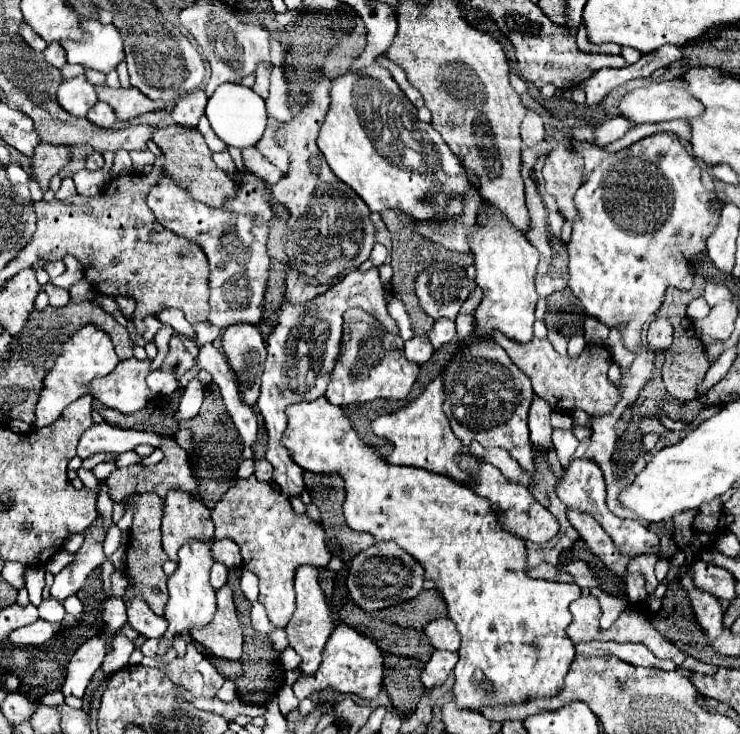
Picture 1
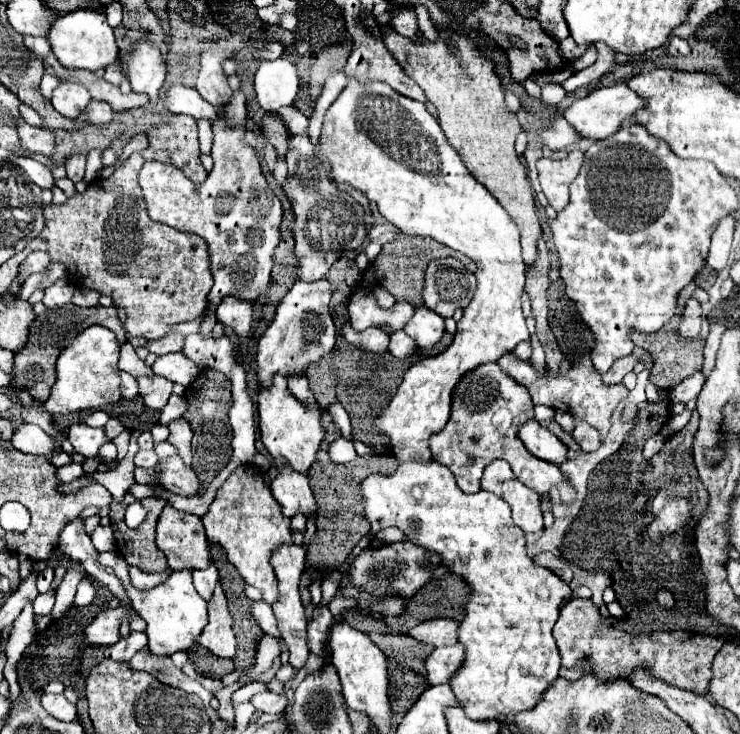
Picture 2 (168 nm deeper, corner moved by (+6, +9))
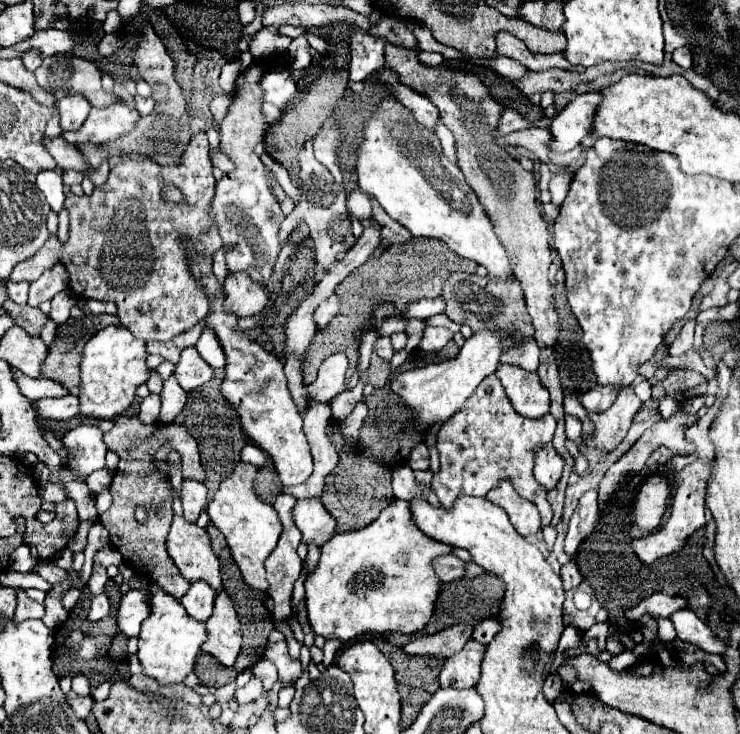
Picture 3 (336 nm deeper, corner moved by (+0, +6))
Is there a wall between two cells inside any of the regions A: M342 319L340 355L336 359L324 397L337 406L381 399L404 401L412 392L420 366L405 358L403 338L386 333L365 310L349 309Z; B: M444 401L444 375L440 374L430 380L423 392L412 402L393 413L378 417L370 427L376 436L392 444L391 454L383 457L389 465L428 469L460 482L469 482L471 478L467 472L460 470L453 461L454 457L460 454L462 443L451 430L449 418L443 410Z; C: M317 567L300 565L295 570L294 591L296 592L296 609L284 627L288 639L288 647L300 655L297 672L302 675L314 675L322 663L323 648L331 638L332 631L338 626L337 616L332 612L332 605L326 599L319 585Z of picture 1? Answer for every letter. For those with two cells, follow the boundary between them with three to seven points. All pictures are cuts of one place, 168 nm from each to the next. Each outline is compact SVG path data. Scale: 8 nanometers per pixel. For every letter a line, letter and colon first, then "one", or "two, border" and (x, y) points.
A: one
B: one
C: one

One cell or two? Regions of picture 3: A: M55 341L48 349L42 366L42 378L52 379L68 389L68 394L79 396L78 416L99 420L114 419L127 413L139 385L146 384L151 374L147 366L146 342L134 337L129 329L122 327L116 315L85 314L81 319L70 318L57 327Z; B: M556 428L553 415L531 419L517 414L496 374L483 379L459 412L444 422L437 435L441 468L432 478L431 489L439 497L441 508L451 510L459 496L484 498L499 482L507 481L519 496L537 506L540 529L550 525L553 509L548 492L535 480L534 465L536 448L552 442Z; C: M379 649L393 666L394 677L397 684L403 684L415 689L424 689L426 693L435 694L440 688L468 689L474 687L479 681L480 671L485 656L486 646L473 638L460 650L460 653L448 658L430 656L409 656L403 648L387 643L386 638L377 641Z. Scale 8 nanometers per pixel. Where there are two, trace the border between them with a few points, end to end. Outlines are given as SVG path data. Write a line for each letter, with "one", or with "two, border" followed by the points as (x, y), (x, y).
A: two, border (119, 324), (111, 323), (101, 328), (84, 345), (79, 362), (79, 395)
B: one
C: two, border (446, 658), (439, 669), (438, 681), (440, 687)

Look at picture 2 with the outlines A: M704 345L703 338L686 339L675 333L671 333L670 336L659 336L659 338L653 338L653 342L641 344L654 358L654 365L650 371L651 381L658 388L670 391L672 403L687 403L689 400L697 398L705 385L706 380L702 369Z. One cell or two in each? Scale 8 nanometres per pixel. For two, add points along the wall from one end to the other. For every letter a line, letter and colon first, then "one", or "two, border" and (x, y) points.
A: two, border (701, 369), (697, 369), (669, 390)

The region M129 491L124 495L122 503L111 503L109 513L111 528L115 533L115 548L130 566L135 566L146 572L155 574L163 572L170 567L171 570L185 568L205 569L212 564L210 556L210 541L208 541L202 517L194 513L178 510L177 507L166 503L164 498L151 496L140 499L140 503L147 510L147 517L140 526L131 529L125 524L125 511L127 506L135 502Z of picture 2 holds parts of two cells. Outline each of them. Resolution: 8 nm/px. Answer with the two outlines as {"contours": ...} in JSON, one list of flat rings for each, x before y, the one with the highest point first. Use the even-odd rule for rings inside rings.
{"contours":[[[127,491,124,495,124,499,122,499,122,503,110,504,111,513,109,513,108,516,110,517,110,526,115,533,115,548,130,566,135,566,139,568,139,570,142,570,142,572,146,572,146,574,155,574,156,572,161,573,168,568,168,563,166,562,165,554,162,554,161,550,156,546,156,524,161,511,164,506,166,506,166,502,164,501,164,498,156,496,140,499,140,503,144,506,145,510,147,510,147,517,145,517,140,526,131,529,125,524,124,516,127,506,134,503,135,500,137,499]],[[166,503,156,524,156,546,162,554,165,554,171,570,205,569,213,562,210,556,210,541,208,541,202,517,178,510,170,503]]]}

